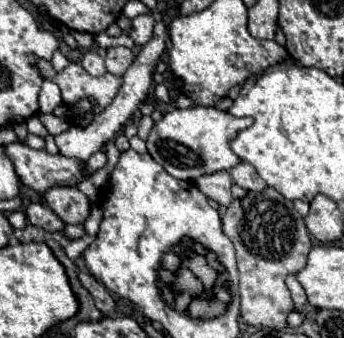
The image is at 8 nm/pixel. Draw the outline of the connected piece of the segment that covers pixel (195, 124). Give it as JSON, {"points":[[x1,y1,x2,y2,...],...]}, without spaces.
{"points":[[195,106,189,110,171,110,159,122,155,122,151,134,147,136,147,152,155,162,167,168,167,172,181,180,197,180,203,174,213,174,217,170,231,170,241,160,229,148,229,140,247,126,251,118,235,118,223,110]]}

